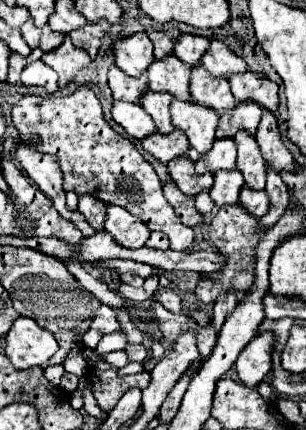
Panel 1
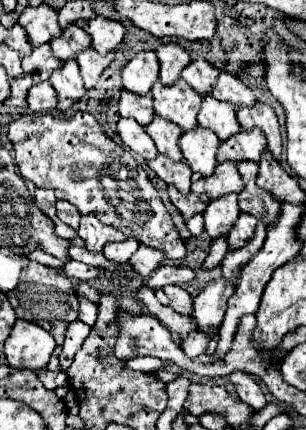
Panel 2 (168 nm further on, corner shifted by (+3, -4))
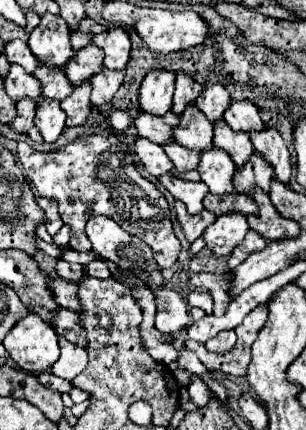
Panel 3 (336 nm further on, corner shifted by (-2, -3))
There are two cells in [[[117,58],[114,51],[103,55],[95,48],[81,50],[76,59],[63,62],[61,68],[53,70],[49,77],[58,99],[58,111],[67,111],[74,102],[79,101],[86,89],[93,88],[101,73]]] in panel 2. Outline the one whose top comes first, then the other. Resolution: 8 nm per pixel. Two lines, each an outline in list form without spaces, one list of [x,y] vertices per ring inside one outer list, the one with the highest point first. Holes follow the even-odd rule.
[[[89,47],[77,54],[76,62],[79,64],[81,77],[83,77],[85,89],[93,88],[99,81],[101,73],[117,58],[114,51],[103,55],[95,48]]]
[[[76,59],[63,62],[61,68],[53,70],[49,77],[58,99],[58,111],[67,111],[74,102],[86,93],[83,77]]]

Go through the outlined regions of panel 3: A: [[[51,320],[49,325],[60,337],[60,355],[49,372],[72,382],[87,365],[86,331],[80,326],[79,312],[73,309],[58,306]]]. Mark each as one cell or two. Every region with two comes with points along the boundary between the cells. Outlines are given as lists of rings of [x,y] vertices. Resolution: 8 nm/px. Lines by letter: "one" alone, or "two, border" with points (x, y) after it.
A: two, border (60, 337), (64, 337), (73, 344), (85, 348)

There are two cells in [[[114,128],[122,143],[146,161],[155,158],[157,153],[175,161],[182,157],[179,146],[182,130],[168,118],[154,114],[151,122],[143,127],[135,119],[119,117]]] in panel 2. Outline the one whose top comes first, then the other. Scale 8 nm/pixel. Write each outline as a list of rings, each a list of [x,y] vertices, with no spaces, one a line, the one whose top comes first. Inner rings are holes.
[[[154,114],[151,122],[144,128],[155,142],[158,153],[169,156],[175,161],[182,157],[179,146],[179,137],[181,137],[182,130],[177,124],[174,124],[168,118]]]
[[[119,117],[114,124],[114,132],[120,136],[122,143],[130,148],[133,153],[137,152],[146,161],[152,160],[157,156],[157,147],[151,136],[147,134],[145,128],[135,119]]]

